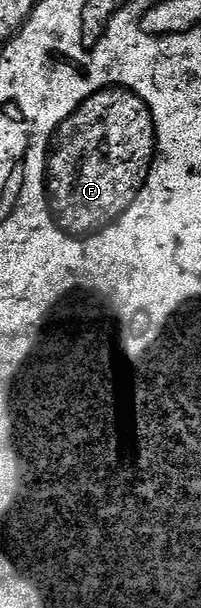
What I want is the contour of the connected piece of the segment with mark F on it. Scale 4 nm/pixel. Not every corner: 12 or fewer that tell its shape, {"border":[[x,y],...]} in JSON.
{"border":[[105,88],[60,130],[52,219],[124,214],[156,152],[148,105]]}

